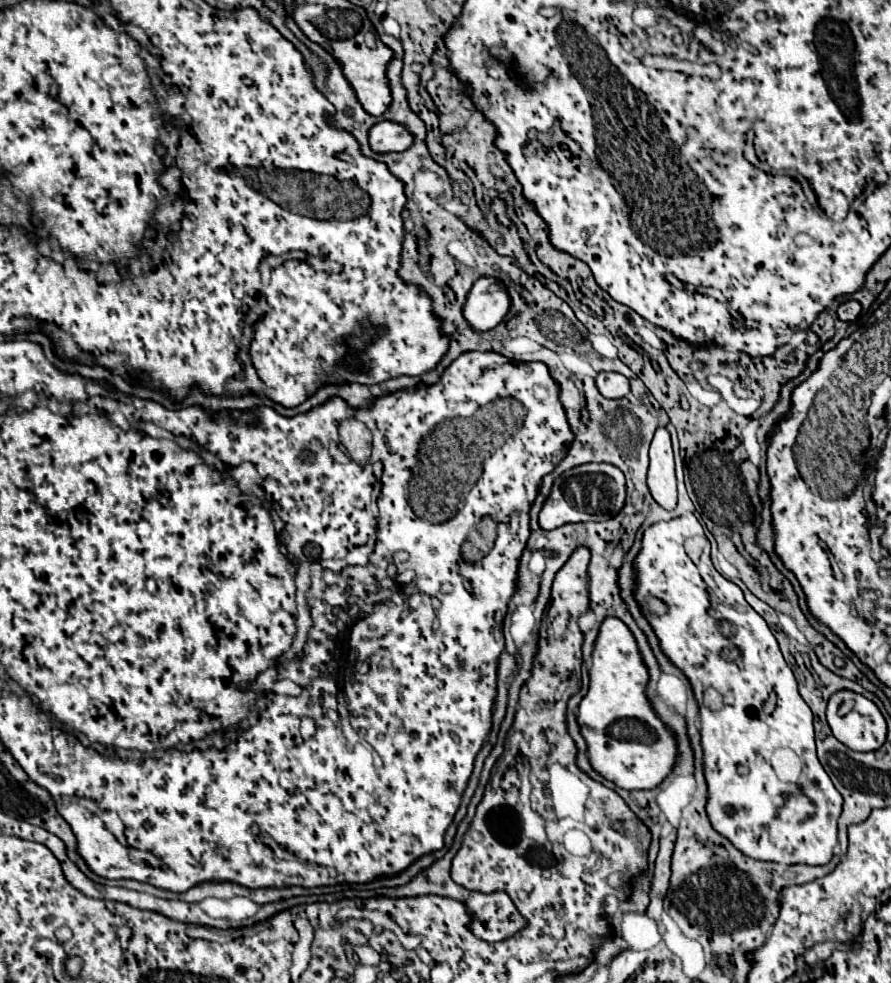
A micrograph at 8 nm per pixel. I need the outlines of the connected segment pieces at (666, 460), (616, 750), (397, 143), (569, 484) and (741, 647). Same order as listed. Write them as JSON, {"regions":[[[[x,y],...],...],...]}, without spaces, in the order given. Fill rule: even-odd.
{"regions":[[[[659,427],[653,435],[649,447],[649,471],[647,487],[651,497],[667,511],[677,505],[677,481],[675,481],[675,461],[671,451],[671,439],[665,427]]],[[[607,617],[593,645],[589,691],[579,703],[579,729],[587,743],[591,767],[621,789],[655,789],[675,765],[677,743],[673,733],[653,713],[645,685],[647,667],[639,655],[635,637],[621,619]]],[[[375,123],[369,129],[369,147],[373,153],[401,153],[411,147],[411,133],[403,131],[399,123]]],[[[585,463],[565,471],[553,481],[551,495],[539,511],[539,527],[545,531],[579,521],[605,521],[615,517],[625,505],[625,477],[609,463]]],[[[691,513],[675,517],[671,521],[659,521],[645,529],[641,537],[641,551],[633,561],[633,595],[653,595],[667,605],[667,613],[659,619],[649,619],[649,625],[653,627],[663,653],[689,679],[695,699],[699,703],[699,715],[703,723],[699,729],[703,747],[703,769],[709,791],[705,811],[709,823],[719,835],[727,837],[747,857],[785,865],[825,865],[833,855],[833,847],[837,845],[837,819],[841,815],[843,797],[833,785],[819,779],[819,773],[815,775],[815,781],[809,779],[811,771],[807,771],[807,791],[801,789],[805,781],[805,757],[817,757],[813,713],[802,697],[797,695],[797,681],[793,677],[793,671],[785,663],[767,623],[747,605],[741,589],[715,571],[709,559],[709,543],[703,545],[697,565],[689,559],[685,551],[685,541],[701,535],[703,529]],[[707,687],[713,687],[723,695],[725,705],[721,711],[711,711],[703,705],[703,691]],[[771,693],[775,693],[777,701],[775,709],[769,715],[765,713],[763,705]]]]}

